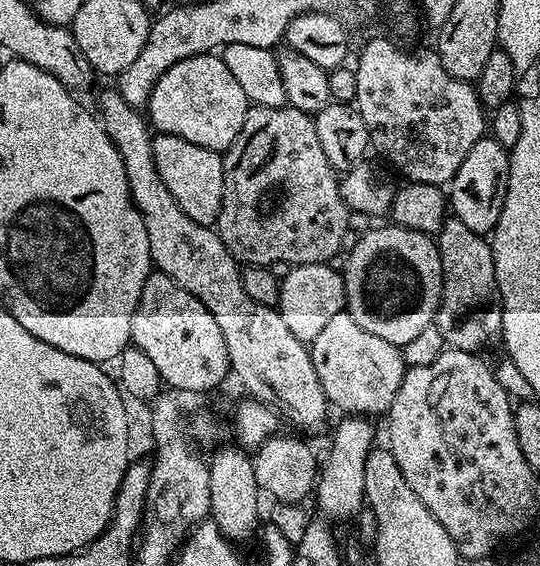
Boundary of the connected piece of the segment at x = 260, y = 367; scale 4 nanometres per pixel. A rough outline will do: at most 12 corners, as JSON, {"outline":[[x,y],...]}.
{"outline":[[118,89],[97,115],[152,264],[213,313],[250,398],[317,430],[329,404],[276,308],[245,293],[214,226],[165,189]]}

